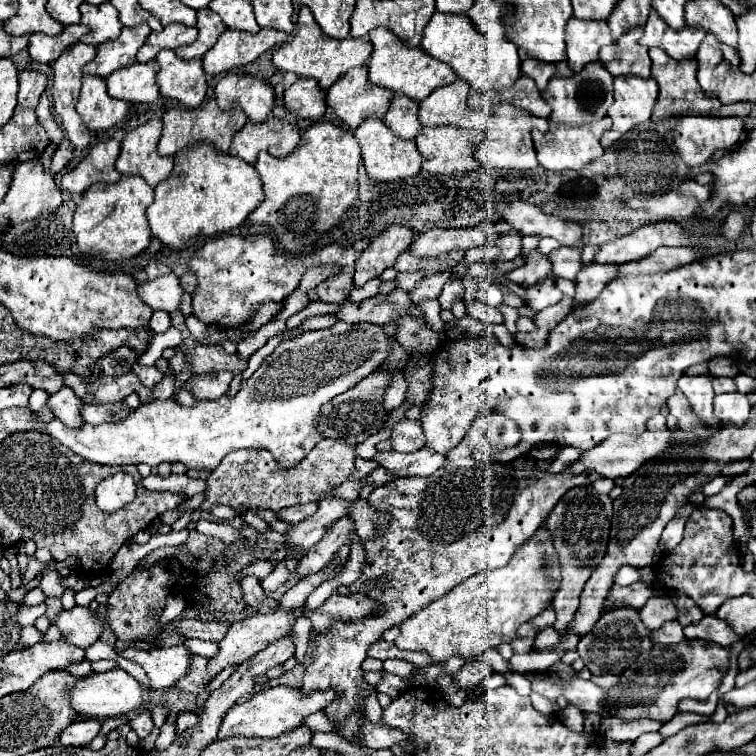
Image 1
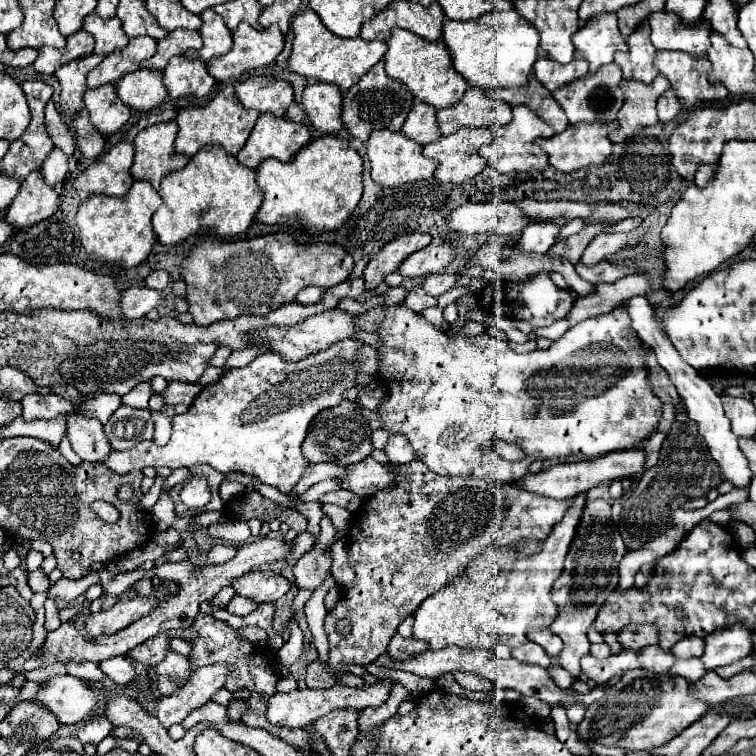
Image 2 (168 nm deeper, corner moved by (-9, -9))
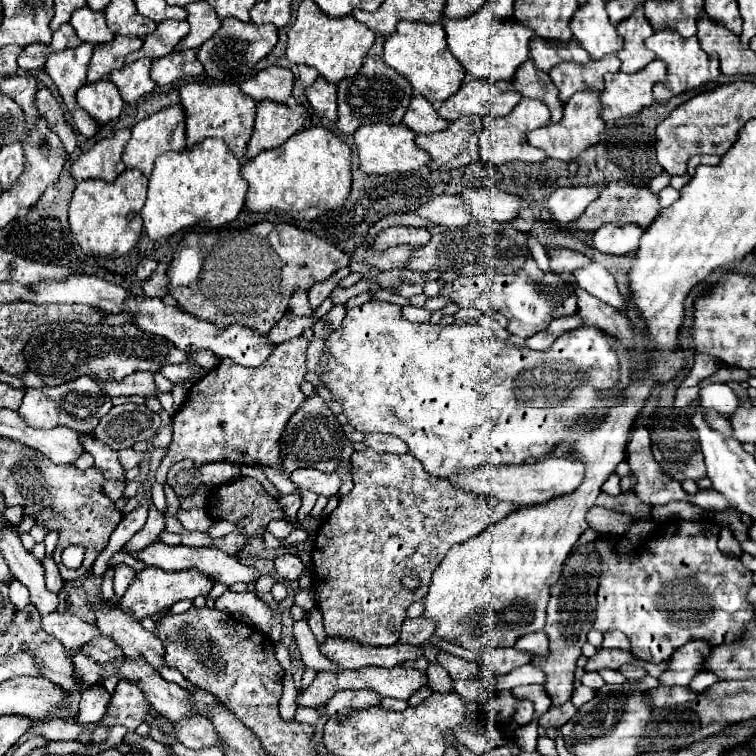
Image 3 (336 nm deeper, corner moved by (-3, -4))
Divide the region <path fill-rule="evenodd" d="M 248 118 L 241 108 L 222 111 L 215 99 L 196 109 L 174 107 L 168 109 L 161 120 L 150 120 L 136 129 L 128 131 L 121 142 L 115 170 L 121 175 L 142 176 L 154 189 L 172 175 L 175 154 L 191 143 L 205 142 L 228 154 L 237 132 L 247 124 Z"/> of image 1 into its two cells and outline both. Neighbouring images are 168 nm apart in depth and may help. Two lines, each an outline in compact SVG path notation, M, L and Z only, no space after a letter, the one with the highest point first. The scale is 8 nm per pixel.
M215 99L210 100L196 109L174 107L168 109L162 116L162 132L158 141L159 156L174 156L182 148L191 143L205 142L218 148L223 154L228 154L237 132L247 124L248 118L241 108L231 108L229 112L222 111Z
M155 119L128 131L121 142L119 156L115 162L115 170L121 175L142 176L152 189L160 182L170 178L174 168L174 158L173 156L159 156L157 152L162 127L162 121Z

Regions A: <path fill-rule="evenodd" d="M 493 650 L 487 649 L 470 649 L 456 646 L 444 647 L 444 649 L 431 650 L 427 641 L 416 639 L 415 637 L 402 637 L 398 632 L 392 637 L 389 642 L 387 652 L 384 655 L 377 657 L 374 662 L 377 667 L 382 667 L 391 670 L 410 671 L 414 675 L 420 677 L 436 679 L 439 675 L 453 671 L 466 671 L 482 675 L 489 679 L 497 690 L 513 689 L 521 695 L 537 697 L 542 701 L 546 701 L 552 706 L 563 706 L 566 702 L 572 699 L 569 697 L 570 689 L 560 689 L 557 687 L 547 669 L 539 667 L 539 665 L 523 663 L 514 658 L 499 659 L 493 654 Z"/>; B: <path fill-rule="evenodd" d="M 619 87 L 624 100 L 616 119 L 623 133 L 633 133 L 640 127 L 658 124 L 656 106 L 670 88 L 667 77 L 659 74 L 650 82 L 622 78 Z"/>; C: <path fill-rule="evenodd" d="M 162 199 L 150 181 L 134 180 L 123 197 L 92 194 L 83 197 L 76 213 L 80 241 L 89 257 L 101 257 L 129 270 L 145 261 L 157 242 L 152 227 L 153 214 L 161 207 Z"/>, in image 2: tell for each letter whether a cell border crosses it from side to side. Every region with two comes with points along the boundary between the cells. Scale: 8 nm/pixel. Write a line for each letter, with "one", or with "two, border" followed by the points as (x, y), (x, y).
A: two, border (428, 649), (406, 659), (396, 659), (385, 652)
B: one
C: one

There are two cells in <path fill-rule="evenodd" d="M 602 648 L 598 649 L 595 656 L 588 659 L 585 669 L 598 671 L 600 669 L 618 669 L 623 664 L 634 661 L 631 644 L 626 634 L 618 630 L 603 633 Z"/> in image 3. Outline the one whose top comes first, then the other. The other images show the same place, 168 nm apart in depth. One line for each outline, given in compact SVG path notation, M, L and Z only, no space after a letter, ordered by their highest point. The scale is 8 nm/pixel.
M618 630L603 633L602 647L630 651L631 644L626 634Z
M600 648L597 650L595 656L588 659L585 669L588 671L598 671L600 669L618 669L623 664L634 661L632 652L626 650L619 650L614 648Z

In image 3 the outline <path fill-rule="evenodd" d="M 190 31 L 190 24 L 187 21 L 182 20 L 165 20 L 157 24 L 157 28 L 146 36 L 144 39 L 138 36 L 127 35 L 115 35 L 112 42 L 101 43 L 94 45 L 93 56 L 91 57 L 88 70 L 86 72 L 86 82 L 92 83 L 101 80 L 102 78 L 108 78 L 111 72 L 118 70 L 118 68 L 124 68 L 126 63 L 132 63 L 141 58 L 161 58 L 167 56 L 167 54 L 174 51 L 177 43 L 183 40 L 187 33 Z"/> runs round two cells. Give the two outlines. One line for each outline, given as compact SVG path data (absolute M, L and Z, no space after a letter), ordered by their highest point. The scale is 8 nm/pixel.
M165 20L157 24L157 28L143 39L140 50L127 55L126 63L132 63L141 58L161 58L174 51L177 43L183 40L190 31L190 24L182 20Z
M115 35L112 42L94 45L93 56L86 72L86 82L108 78L114 70L124 68L127 55L140 50L141 46L143 39L127 35Z

